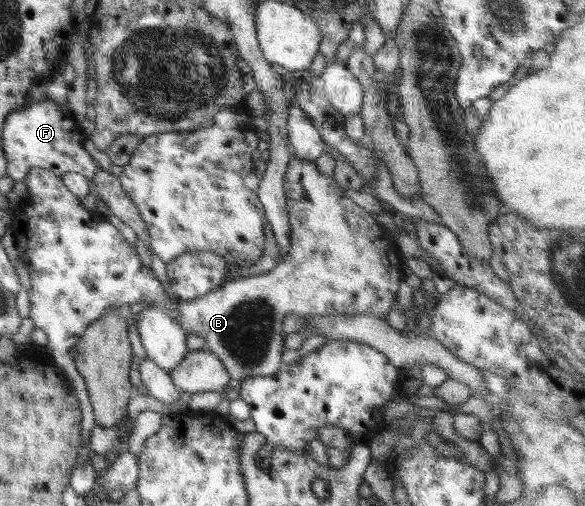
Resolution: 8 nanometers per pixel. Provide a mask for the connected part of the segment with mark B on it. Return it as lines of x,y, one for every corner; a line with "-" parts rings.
291,158
287,164
283,187
291,227
291,247
284,260
271,272
248,278
240,277
192,300
178,299
176,311
168,311
168,316
180,324
184,333
200,336
205,341
206,349
222,361
231,378
236,380
272,376
288,368
282,362
285,347
282,320
286,316
374,314
385,319
402,281
401,257
386,228
347,198
332,175
320,174
316,162

